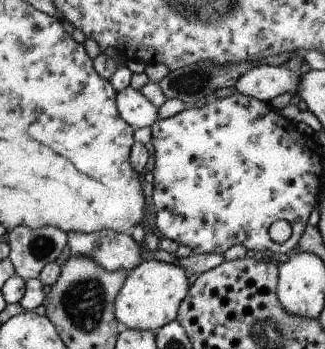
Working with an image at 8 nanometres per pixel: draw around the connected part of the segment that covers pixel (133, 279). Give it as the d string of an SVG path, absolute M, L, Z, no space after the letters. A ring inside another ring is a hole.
M141 260L128 273L122 289L115 297L115 316L120 326L130 329L151 330L163 328L177 319L178 308L188 295L191 284L184 268L160 260Z

